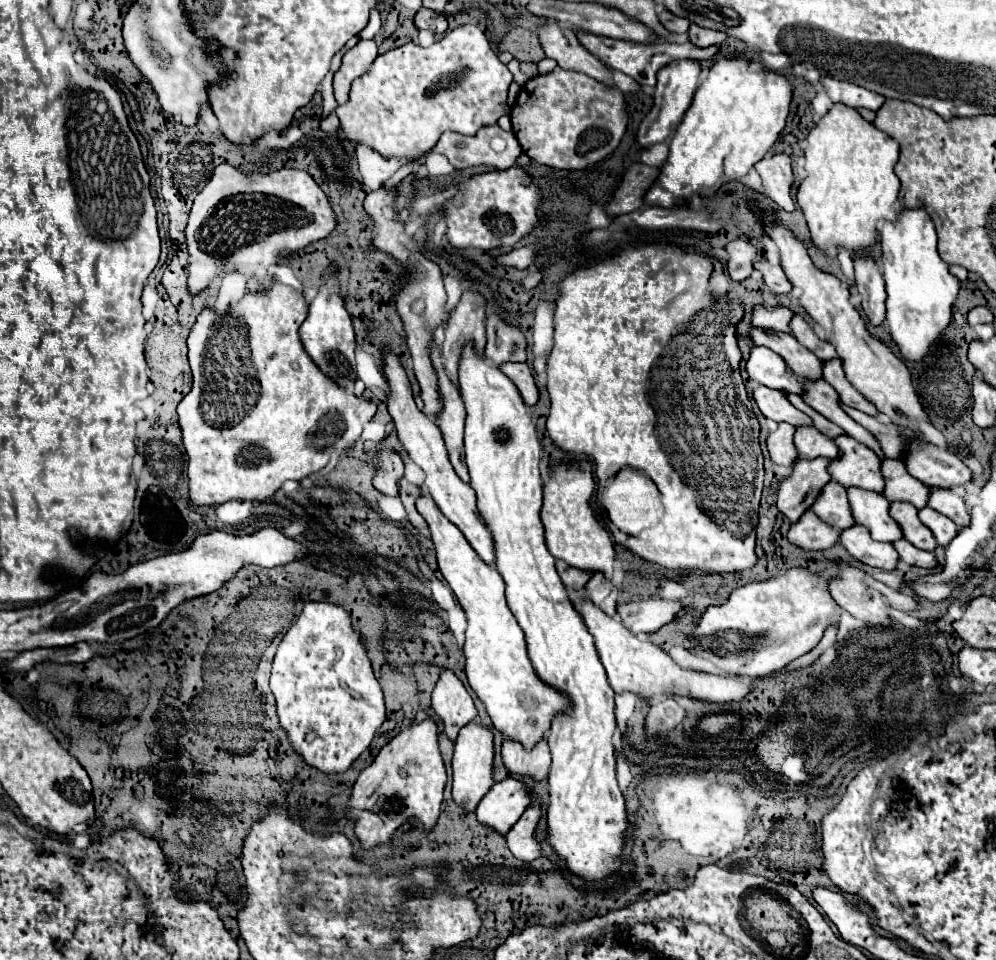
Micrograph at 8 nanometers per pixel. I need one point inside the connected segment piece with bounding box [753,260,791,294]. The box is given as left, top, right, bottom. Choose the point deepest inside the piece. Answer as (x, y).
(773, 276)

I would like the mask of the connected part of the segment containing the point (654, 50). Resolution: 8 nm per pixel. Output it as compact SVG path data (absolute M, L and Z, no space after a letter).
M575 32L575 36L581 42L581 46L585 46L593 56L597 56L609 68L625 72L627 76L631 76L641 86L655 86L657 72L665 64L671 64L675 60L683 60L683 58L691 58L691 60L713 60L721 52L721 48L717 48L717 46L699 48L699 46L695 46L691 42L685 42L685 44L671 44L671 42L639 44L639 42L627 42L627 40L613 40L613 38L607 38L607 36L595 36L595 34L589 34L589 32Z

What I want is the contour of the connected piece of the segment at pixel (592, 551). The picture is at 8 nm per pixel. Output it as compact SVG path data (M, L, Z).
M583 458L583 464L575 466L555 466L549 472L549 482L543 490L543 508L541 520L545 526L545 540L549 552L557 558L567 562L569 566L597 574L601 572L607 580L613 578L613 564L615 564L615 546L607 530L597 524L593 508L591 508L591 494L595 490L591 464Z

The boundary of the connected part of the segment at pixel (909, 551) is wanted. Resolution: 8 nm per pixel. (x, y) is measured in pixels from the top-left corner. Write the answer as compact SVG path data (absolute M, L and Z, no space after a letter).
M905 538L895 540L895 542L893 542L893 548L897 550L899 558L901 558L903 562L907 562L909 566L917 566L917 568L933 568L933 566L937 566L937 560L935 560L933 552L915 548L915 546L909 544Z

